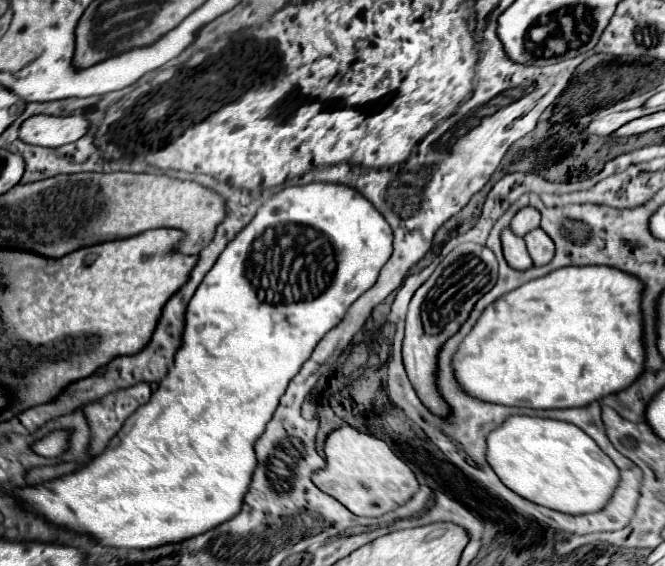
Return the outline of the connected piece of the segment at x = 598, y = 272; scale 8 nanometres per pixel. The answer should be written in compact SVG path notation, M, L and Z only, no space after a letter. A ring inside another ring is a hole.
M566 266L530 280L514 292L506 292L482 312L476 326L452 356L454 378L462 392L472 398L534 410L586 406L620 392L642 372L644 352L642 322L638 322L638 292L642 292L638 280L616 268Z

